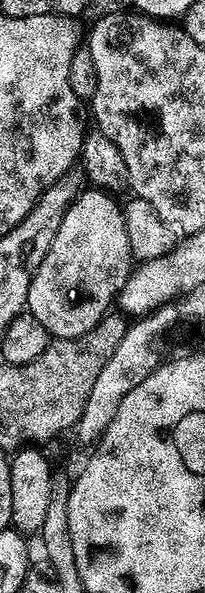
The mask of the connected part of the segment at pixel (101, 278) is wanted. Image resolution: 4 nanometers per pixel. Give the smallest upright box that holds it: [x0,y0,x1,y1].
[27,190,134,340]

